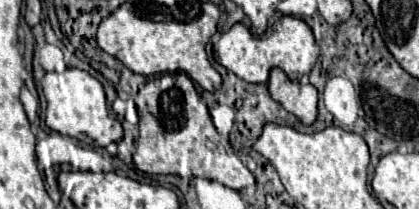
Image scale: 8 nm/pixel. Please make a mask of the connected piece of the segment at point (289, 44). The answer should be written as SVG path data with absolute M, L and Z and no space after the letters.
M282 16L280 20L274 22L274 26L270 26L266 34L258 38L252 36L252 32L244 24L234 24L214 44L214 60L250 84L268 82L268 74L272 68L282 68L292 82L298 82L304 74L310 74L318 54L320 48L314 42L310 26L302 18L294 16Z

